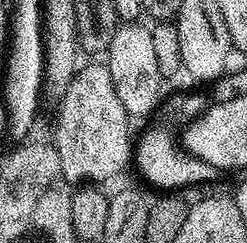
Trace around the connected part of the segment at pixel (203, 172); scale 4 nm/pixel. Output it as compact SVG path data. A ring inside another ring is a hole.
M172 93L163 98L158 109L160 121L153 120L148 130L134 141L134 169L153 185L156 191L184 191L187 185L200 185L203 181L212 181L218 177L218 170L195 159L184 161L160 161L160 149L164 149L172 141L172 135L193 118L199 117L210 104L210 98L204 93Z

